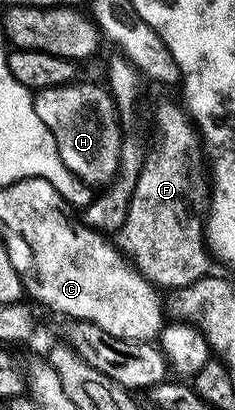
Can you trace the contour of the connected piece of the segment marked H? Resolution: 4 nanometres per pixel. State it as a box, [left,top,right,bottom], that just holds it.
[34,81,123,189]

